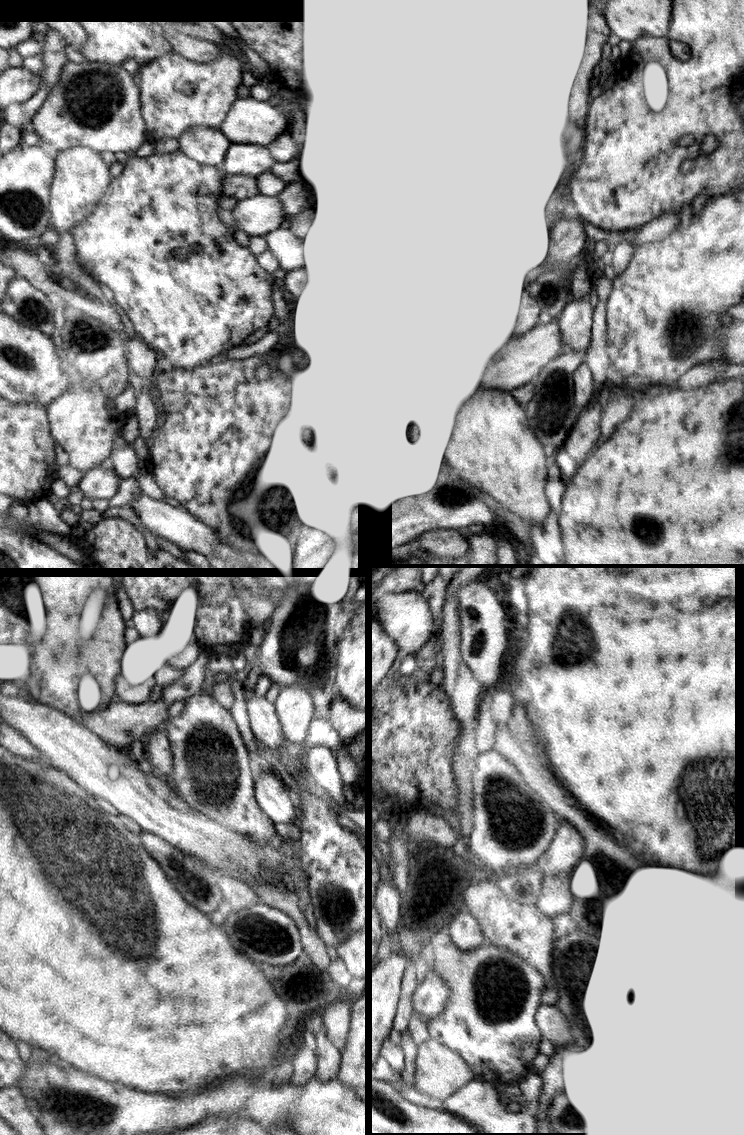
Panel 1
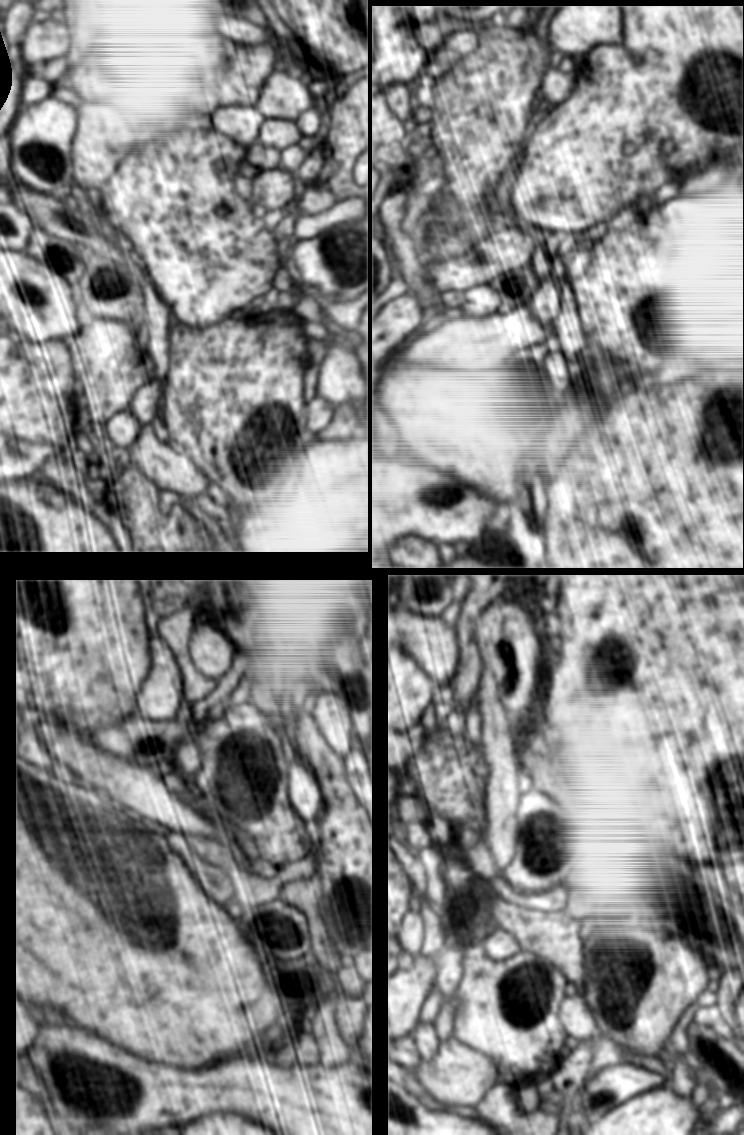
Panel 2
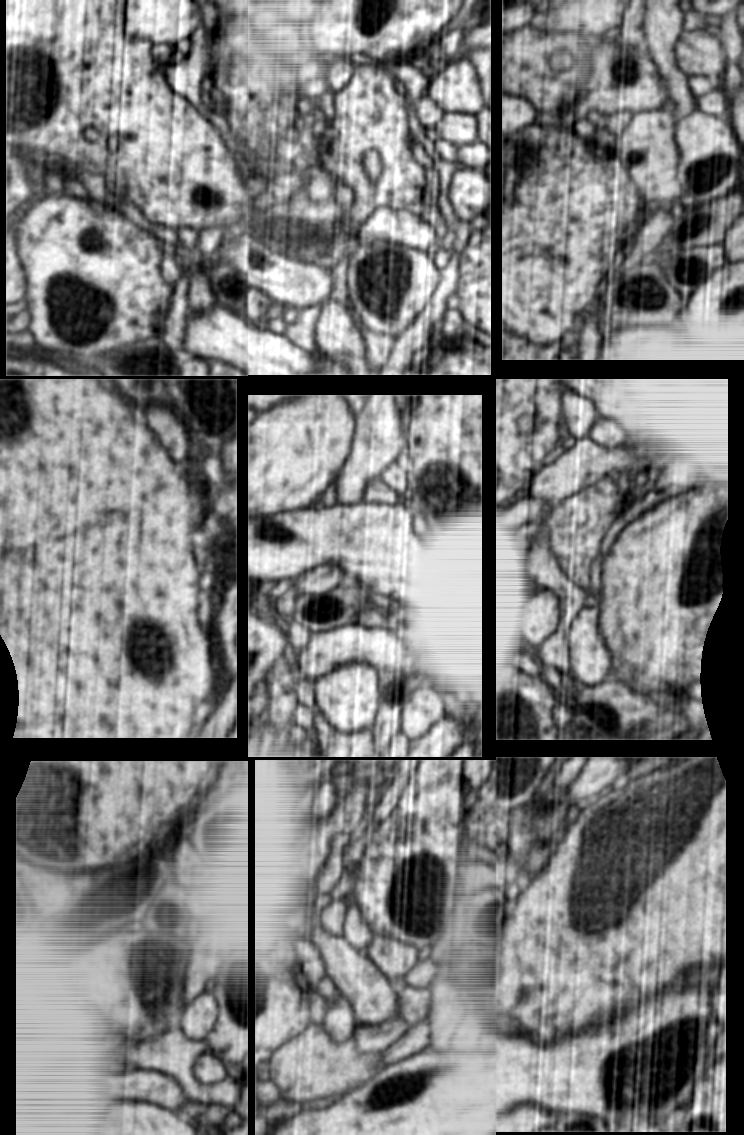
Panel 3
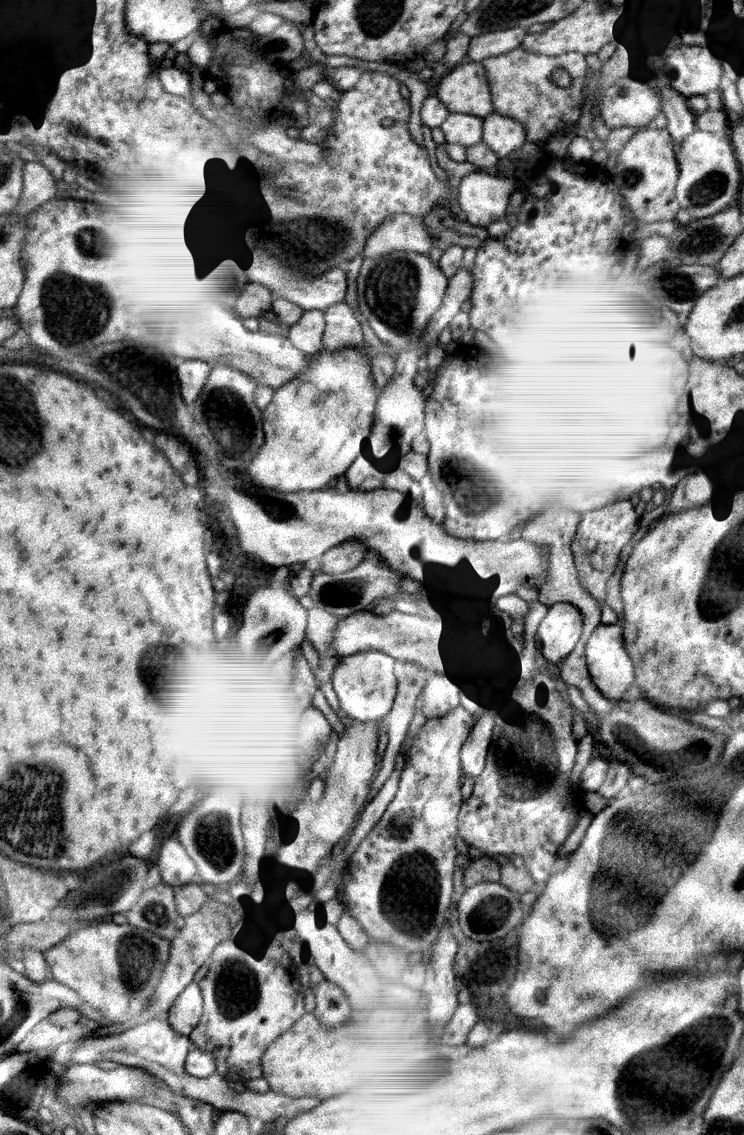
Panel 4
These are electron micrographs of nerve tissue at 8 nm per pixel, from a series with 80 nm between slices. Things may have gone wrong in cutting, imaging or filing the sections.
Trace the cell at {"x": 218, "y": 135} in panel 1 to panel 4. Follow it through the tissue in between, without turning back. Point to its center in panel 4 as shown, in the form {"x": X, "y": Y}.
{"x": 502, "y": 135}

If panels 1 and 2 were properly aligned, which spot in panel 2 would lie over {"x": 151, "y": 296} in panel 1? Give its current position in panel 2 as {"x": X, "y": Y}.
{"x": 170, "y": 251}

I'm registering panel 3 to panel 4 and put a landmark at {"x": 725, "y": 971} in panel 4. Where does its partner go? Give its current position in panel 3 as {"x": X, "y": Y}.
{"x": 707, "y": 968}

